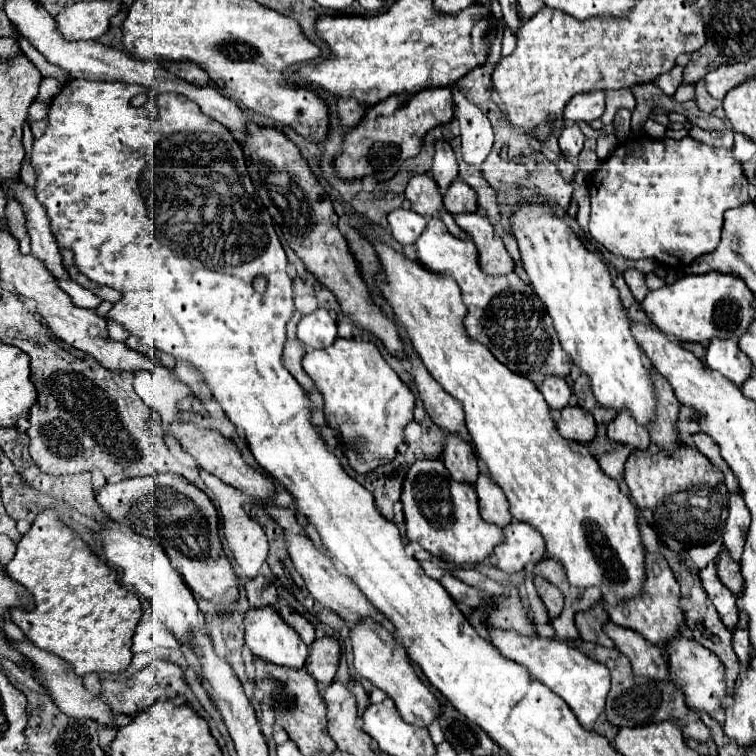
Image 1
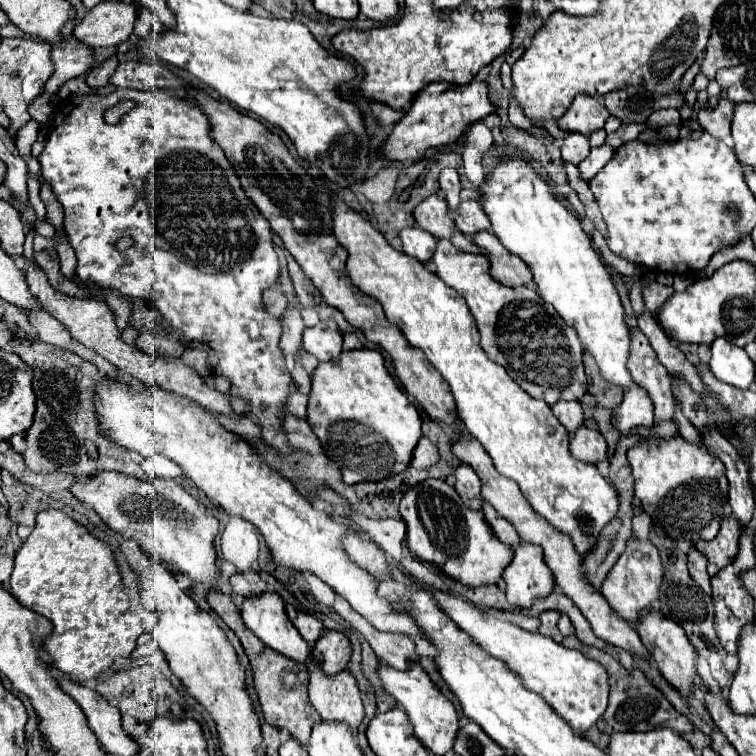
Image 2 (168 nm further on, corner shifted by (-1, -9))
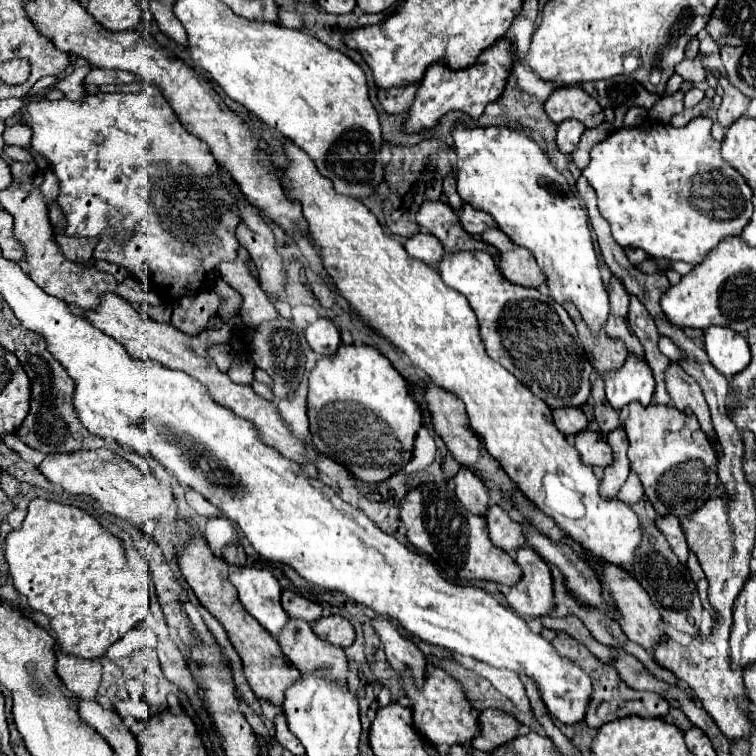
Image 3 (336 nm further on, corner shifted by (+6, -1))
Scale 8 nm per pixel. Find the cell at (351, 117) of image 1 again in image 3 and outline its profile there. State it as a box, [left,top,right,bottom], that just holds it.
[379,84,419,114]

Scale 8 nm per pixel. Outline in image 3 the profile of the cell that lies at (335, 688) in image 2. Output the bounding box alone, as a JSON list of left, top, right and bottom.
[277,620,347,682]

